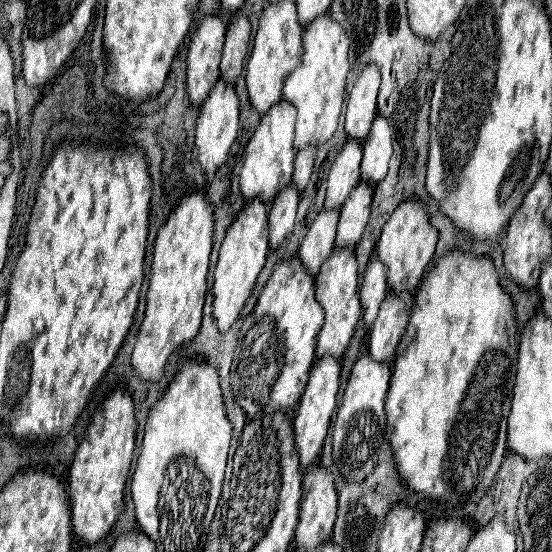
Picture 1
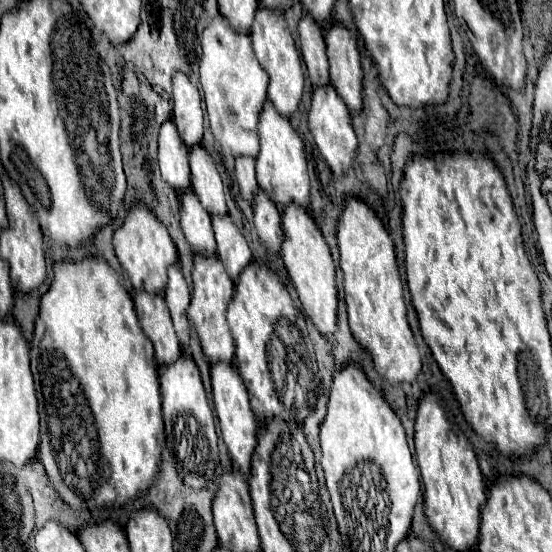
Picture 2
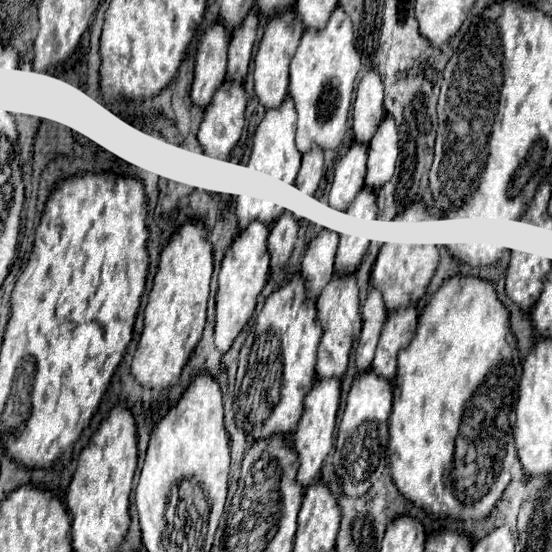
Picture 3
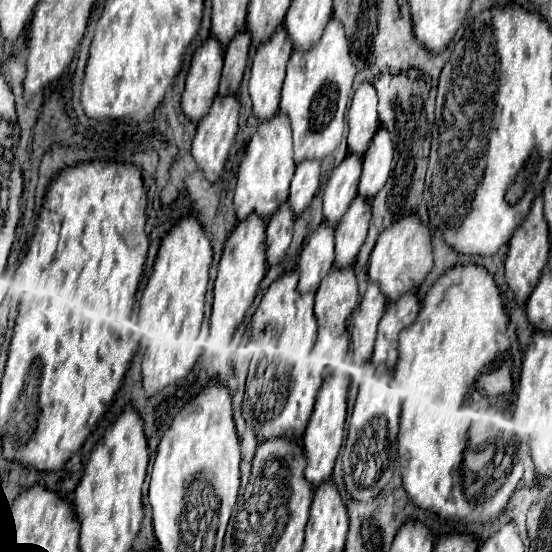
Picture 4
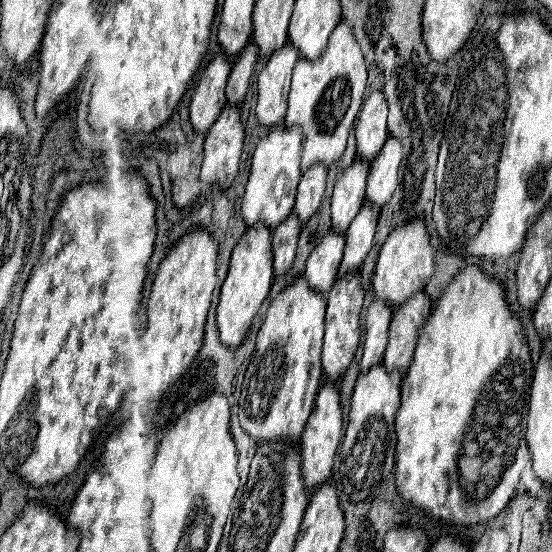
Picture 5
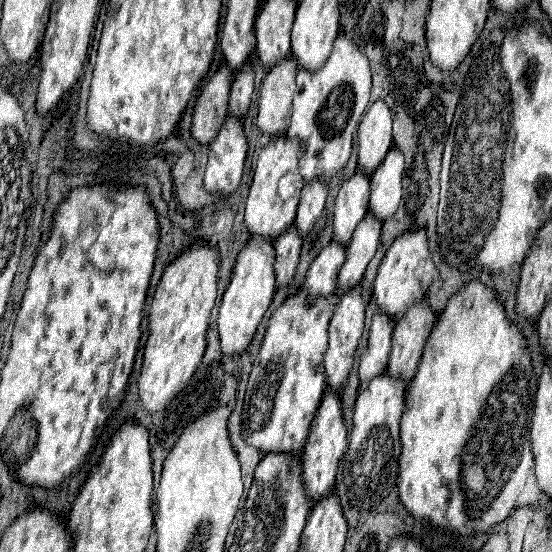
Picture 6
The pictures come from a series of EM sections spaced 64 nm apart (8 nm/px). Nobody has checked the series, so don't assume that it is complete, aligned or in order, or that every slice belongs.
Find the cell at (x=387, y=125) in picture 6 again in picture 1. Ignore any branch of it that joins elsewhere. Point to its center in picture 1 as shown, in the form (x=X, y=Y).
(x=361, y=109)

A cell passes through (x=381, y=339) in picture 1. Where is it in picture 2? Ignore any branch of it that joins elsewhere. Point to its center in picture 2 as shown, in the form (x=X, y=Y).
(x=154, y=318)

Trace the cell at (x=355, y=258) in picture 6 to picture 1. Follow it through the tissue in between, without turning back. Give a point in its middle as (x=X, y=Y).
(x=355, y=213)

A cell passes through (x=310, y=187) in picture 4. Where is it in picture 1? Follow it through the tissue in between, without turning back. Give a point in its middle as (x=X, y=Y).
(x=305, y=159)

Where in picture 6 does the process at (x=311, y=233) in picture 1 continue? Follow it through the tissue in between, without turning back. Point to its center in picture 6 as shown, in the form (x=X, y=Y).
(x=321, y=281)

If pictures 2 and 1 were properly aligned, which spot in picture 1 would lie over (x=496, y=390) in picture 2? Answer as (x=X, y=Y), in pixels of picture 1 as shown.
(x=55, y=390)

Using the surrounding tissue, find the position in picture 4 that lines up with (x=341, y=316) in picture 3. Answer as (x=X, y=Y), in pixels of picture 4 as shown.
(x=338, y=301)

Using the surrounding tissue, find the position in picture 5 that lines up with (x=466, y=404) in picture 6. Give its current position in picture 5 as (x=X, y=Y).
(x=465, y=399)

